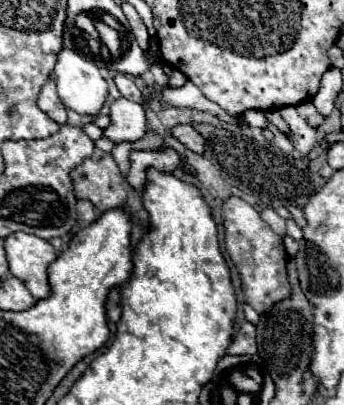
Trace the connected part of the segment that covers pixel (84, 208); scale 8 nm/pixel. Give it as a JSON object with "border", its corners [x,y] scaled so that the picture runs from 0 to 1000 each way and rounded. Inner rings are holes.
{"border":[[[230,496],[224,501],[224,541],[235,551],[270,551],[282,541],[282,521],[259,496]]]}

